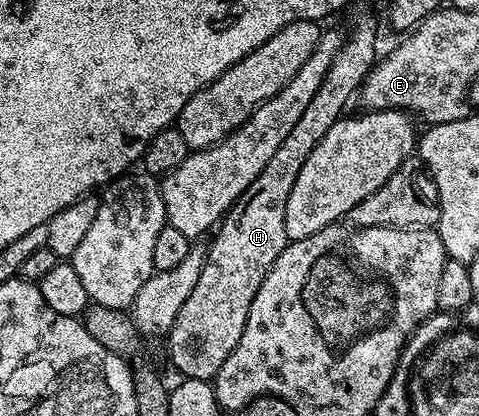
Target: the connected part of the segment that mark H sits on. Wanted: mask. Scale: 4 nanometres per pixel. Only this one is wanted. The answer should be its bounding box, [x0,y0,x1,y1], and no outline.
[166,19,377,380]

